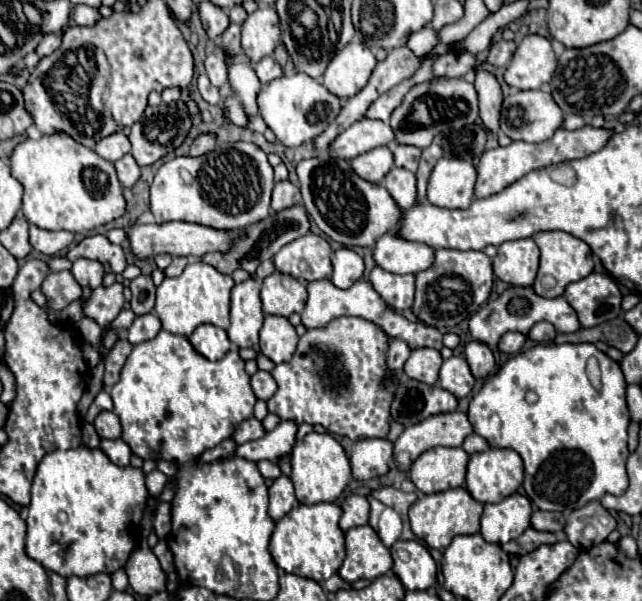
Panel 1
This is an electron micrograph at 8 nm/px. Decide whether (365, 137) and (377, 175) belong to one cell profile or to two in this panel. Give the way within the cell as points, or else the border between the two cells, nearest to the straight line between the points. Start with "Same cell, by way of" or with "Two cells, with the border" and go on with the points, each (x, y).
Two cells, with the border (350, 160), (353, 160), (357, 155), (371, 151), (375, 147), (388, 146)

